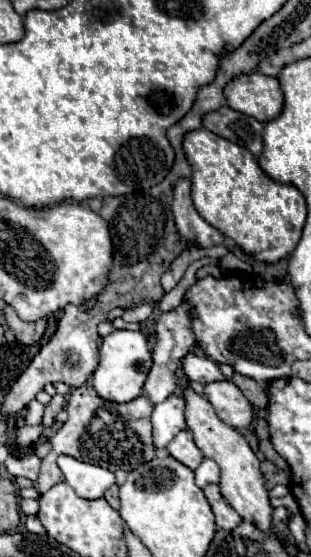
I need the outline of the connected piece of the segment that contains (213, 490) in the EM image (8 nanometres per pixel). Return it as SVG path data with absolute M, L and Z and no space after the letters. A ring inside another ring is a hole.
M208 485L204 489L204 495L206 495L206 499L208 499L208 503L210 503L210 507L212 507L214 515L216 515L216 525L220 529L234 529L234 527L240 525L240 521L242 521L240 515L222 497L218 485Z

